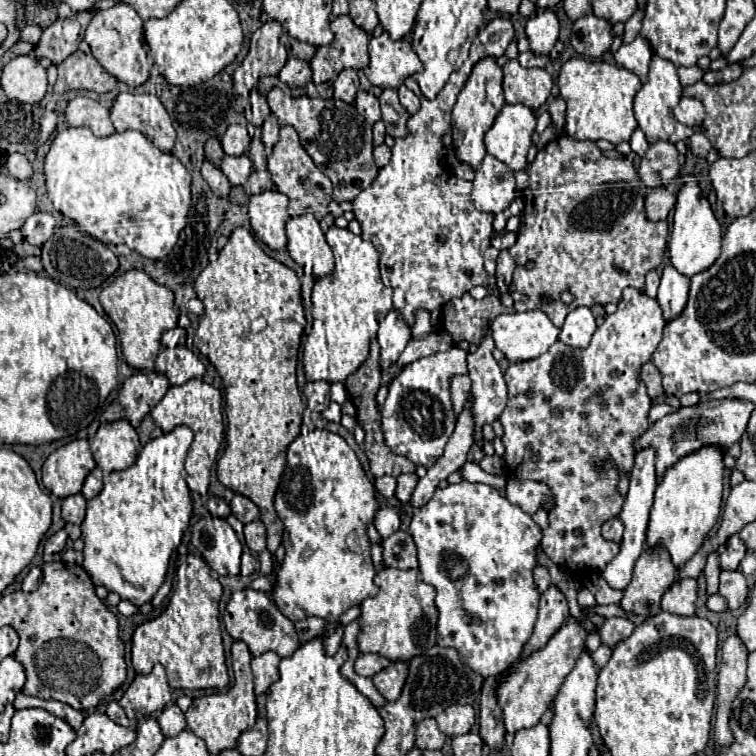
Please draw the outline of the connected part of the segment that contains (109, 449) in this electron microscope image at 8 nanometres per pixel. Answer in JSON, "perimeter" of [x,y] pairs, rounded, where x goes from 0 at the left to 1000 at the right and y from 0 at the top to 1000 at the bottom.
{"perimeter":[[[168,556],[134,561],[120,585],[123,606],[139,627],[171,619],[179,611],[184,595],[184,577]]]}

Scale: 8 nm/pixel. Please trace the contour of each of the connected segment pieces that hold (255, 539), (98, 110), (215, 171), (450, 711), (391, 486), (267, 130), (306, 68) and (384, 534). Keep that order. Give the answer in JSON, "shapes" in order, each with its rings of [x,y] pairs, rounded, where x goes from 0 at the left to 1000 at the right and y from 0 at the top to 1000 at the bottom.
{"shapes":[[[[345,688],[324,693],[324,720],[335,730],[348,730],[351,728],[351,709],[353,709],[353,701],[351,701]]],[[[99,127],[91,132],[86,156],[91,167],[115,167],[126,180],[144,180],[152,175],[147,159],[144,159],[144,146],[136,143],[128,132],[115,130],[115,127]]],[[[271,212],[269,220],[266,220],[266,230],[269,230],[269,235],[274,238],[274,243],[279,246],[279,251],[282,251],[284,259],[300,259],[300,257],[303,257],[306,243],[303,243],[300,233],[298,233],[287,220],[282,220],[279,214]]],[[[597,931],[586,944],[578,947],[581,966],[591,974],[604,974],[604,971],[618,971],[626,958],[628,958],[628,939],[623,934],[610,934],[610,931]]],[[[504,630],[496,635],[496,646],[504,656],[509,659],[520,659],[520,651],[522,651],[522,632],[517,630]]],[[[358,151],[351,161],[348,161],[348,167],[345,167],[345,172],[348,172],[348,190],[351,193],[364,193],[364,188],[369,185],[369,161],[366,161],[366,156]]],[[[382,74],[380,85],[369,95],[369,106],[377,108],[380,114],[385,114],[385,116],[403,114],[406,108],[411,108],[411,87],[409,87],[409,82],[396,79],[390,74]]],[[[507,669],[496,677],[496,698],[504,706],[504,712],[515,712],[520,704],[528,701],[530,696],[530,680],[522,669]]]]}

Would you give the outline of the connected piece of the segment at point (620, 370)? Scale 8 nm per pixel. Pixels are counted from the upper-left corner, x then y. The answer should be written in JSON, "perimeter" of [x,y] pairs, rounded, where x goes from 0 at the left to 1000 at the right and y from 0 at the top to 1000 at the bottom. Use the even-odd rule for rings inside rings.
{"perimeter":[[[827,381],[816,413],[800,421],[776,460],[758,460],[737,450],[718,471],[705,476],[705,481],[697,481],[697,476],[679,479],[668,492],[673,532],[660,550],[668,569],[663,579],[668,590],[665,608],[673,616],[673,630],[724,638],[724,643],[729,643],[731,672],[726,675],[726,698],[718,701],[716,725],[755,762],[774,765],[795,759],[798,749],[819,733],[819,720],[803,717],[795,709],[795,696],[806,685],[813,685],[824,669],[824,656],[816,648],[819,630],[832,630],[840,603],[840,579],[851,577],[858,563],[861,526],[856,511],[845,505],[845,484],[861,476],[866,458],[874,452],[877,431],[880,423],[869,397],[837,381]]]}

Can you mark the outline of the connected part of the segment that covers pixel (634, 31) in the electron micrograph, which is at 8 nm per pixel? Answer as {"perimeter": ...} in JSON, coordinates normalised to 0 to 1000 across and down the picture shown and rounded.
{"perimeter":[[[843,11],[843,16],[829,26],[829,32],[827,32],[827,45],[824,45],[824,56],[835,56],[835,53],[845,45],[848,32],[851,32],[851,21],[853,21],[851,11]]]}

